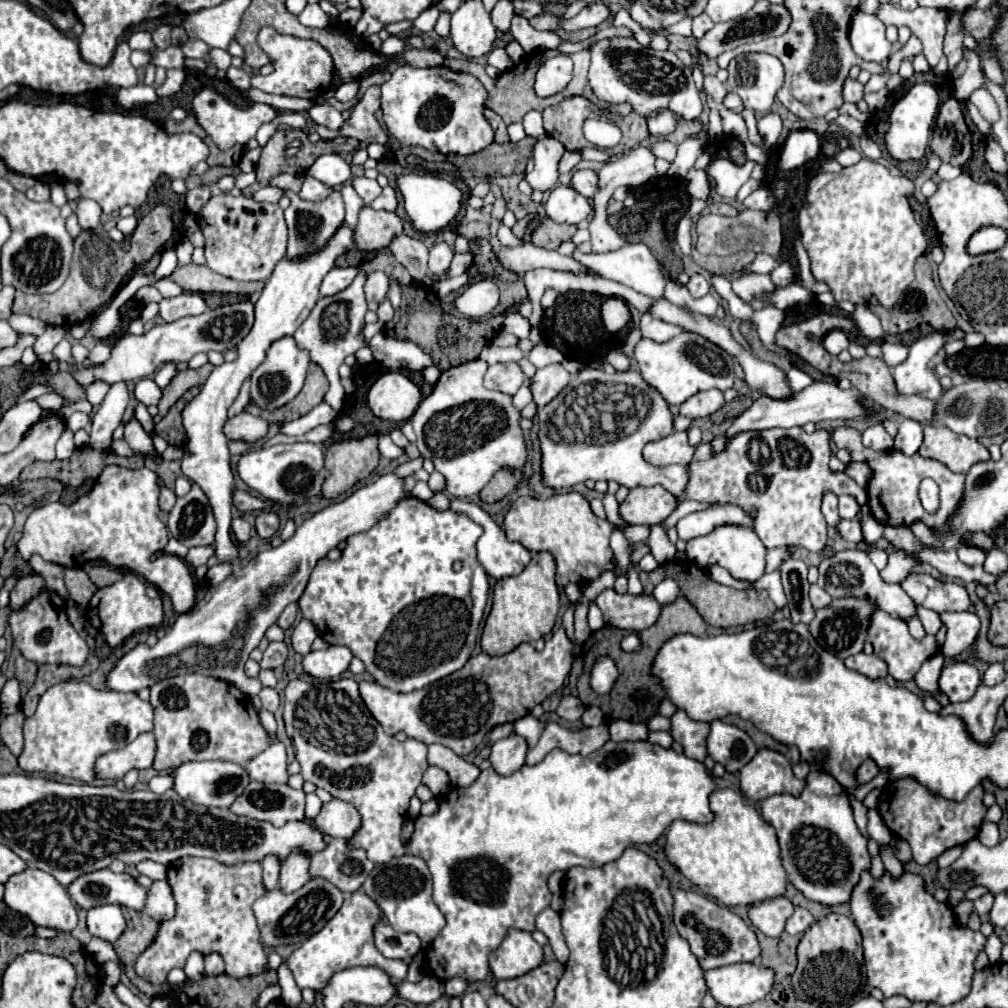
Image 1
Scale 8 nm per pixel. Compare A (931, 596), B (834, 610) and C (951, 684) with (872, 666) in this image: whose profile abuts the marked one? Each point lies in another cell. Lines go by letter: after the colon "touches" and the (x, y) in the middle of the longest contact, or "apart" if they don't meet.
A: apart
B: touches (853, 654)
C: apart

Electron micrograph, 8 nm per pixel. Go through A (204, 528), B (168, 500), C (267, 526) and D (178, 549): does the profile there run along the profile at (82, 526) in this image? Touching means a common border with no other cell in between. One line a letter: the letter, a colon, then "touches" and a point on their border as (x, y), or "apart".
A: touches (167, 528)
B: touches (158, 500)
C: apart
D: touches (166, 544)

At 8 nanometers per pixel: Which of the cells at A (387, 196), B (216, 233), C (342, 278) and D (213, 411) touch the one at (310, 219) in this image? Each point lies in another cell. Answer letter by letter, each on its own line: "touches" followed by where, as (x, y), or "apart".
A: apart
B: touches (287, 232)
C: apart
D: touches (319, 250)

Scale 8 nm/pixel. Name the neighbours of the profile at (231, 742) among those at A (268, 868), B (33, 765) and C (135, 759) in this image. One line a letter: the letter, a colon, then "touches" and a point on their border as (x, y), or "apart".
A: apart
B: touches (152, 714)
C: touches (155, 750)

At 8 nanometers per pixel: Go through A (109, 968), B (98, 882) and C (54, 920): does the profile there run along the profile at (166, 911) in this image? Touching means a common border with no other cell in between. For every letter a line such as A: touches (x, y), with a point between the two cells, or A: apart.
A: apart
B: touches (145, 899)
C: apart

